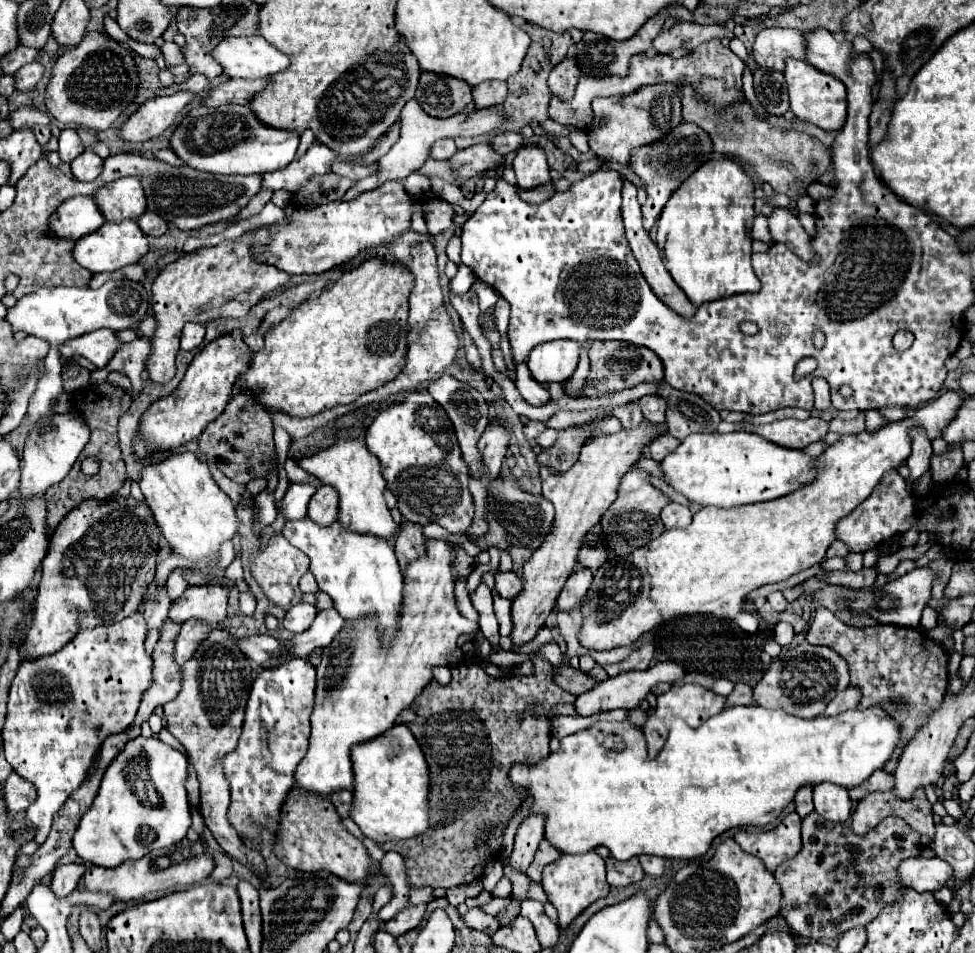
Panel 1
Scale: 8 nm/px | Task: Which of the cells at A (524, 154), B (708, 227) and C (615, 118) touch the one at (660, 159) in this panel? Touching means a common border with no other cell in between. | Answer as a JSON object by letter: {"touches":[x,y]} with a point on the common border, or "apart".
{"A":"apart","B":{"touches":[681,184]},"C":{"touches":[652,142]}}

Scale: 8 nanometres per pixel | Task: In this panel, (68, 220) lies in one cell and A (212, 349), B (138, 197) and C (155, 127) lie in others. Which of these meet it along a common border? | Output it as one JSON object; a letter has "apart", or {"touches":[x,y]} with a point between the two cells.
{"A":"apart","B":{"touches":[99,207]},"C":"apart"}

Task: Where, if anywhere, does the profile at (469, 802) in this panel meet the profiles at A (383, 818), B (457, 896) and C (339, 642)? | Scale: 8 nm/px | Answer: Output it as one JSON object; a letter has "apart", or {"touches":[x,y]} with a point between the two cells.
{"A":{"touches":[429,789]},"B":{"touches":[460,885]},"C":{"touches":[420,692]}}

